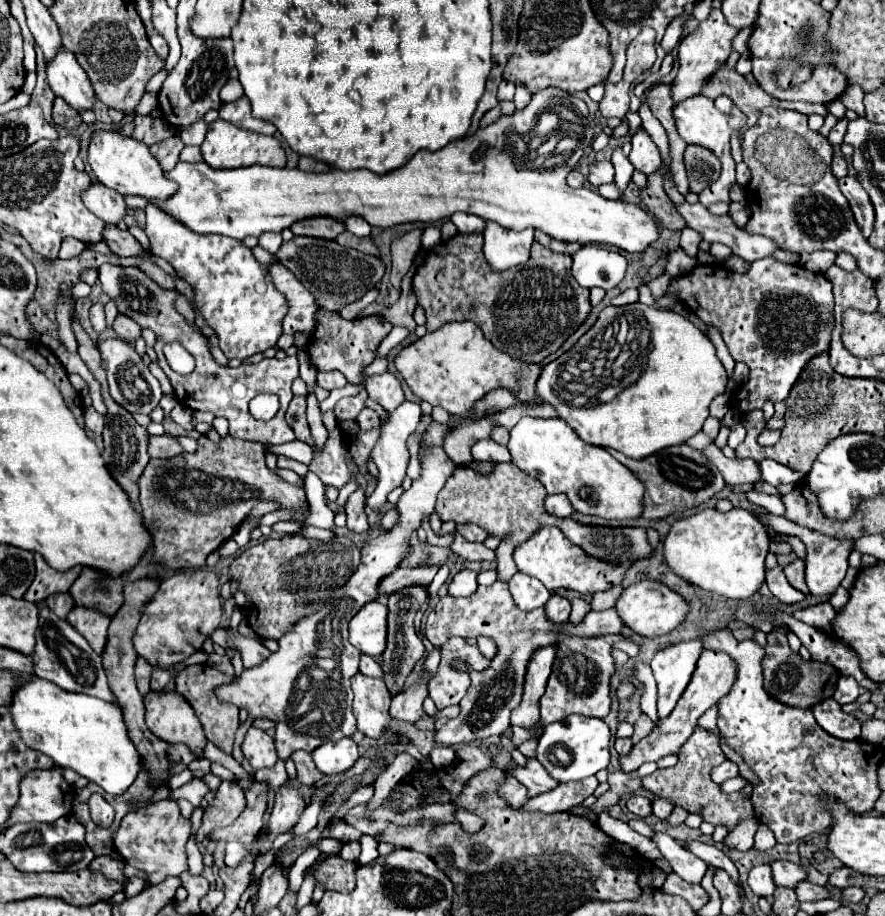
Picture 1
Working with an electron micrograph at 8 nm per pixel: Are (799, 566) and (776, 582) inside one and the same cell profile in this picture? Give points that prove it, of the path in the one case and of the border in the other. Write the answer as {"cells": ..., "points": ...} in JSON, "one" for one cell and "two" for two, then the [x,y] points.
{"cells":"two","points":[[783,565],[783,571],[785,577],[787,578],[787,581],[795,589],[798,589],[799,591],[801,591],[801,593],[804,593],[806,596]]}

